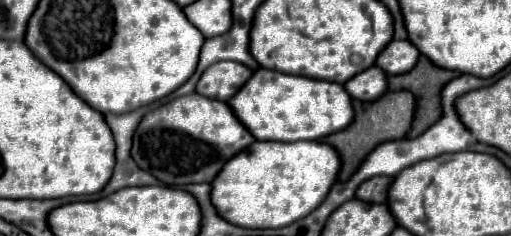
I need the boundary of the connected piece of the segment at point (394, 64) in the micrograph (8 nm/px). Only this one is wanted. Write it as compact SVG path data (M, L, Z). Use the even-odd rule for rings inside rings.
M391 41L383 53L377 57L377 67L381 67L387 75L399 75L399 73L409 73L419 59L417 47L405 41Z

